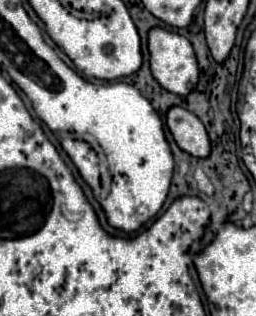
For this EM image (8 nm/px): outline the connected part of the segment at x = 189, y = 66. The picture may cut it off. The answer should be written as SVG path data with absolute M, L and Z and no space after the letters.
M152 28L148 34L148 50L150 50L150 68L152 76L158 84L178 96L188 96L198 84L198 62L194 56L194 48L188 38L178 32L168 32L164 28Z

